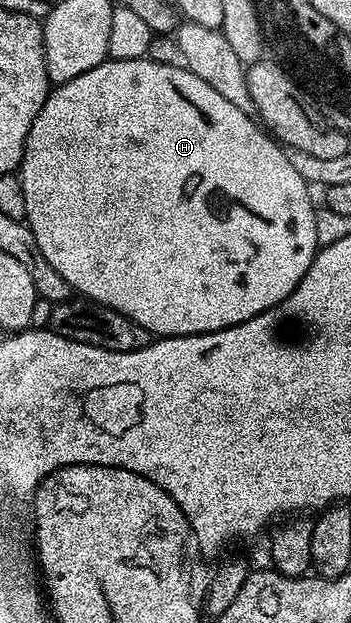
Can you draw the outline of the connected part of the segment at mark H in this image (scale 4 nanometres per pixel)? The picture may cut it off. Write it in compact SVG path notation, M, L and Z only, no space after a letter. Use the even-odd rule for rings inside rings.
M147 57L107 60L84 72L84 76L76 76L76 80L55 85L47 94L46 103L26 137L20 177L26 205L24 221L32 236L36 236L36 244L40 244L44 260L60 272L71 291L78 290L74 292L81 297L136 320L140 328L148 328L151 336L179 338L181 334L211 334L260 316L265 310L283 302L298 287L320 249L316 240L316 202L314 206L310 199L311 187L302 179L300 172L288 164L286 150L251 115L240 112L240 108L224 100L216 88L204 84L200 76L178 64L151 62ZM102 138L162 138L162 142L142 146L138 154L134 154L134 150L122 150L122 178L114 178L114 186L110 186L110 222L102 222L102 190L98 190L98 202L94 202L94 174L102 178Z

